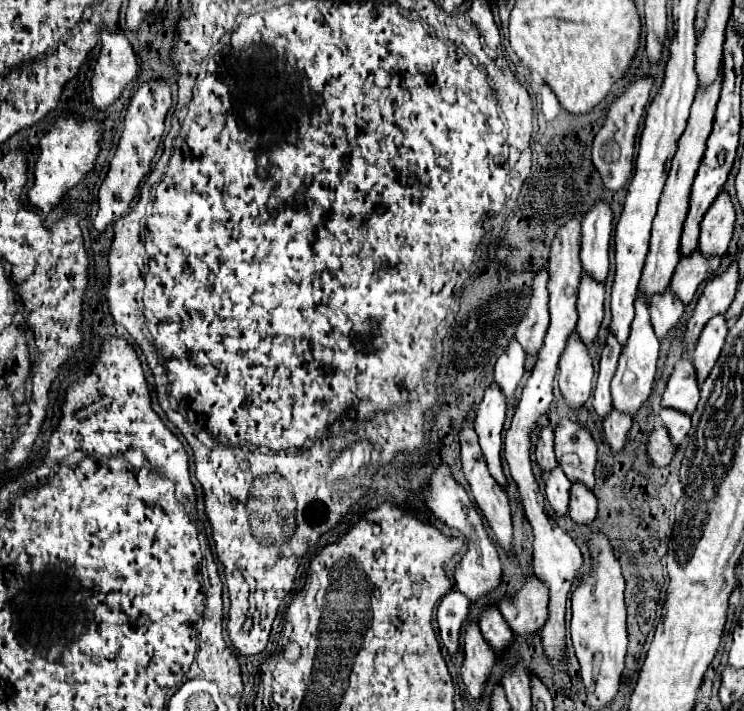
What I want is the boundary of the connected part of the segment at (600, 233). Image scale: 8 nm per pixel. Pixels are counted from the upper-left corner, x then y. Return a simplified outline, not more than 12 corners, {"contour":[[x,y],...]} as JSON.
{"contour":[[597,202],[581,222],[581,264],[605,282],[611,208]]}

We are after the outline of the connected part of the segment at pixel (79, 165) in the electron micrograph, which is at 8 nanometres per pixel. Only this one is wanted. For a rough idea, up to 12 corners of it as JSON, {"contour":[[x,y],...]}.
{"contour":[[57,118],[29,202],[49,214],[99,154],[95,122]]}

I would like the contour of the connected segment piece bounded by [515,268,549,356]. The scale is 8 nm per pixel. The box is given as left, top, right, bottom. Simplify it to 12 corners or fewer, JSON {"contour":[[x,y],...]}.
{"contour":[[547,268],[515,334],[527,356],[541,350],[549,328]]}

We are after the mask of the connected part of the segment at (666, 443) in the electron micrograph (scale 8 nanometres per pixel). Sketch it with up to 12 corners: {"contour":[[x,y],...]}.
{"contour":[[665,426],[651,432],[647,450],[655,466],[667,466],[677,452]]}

